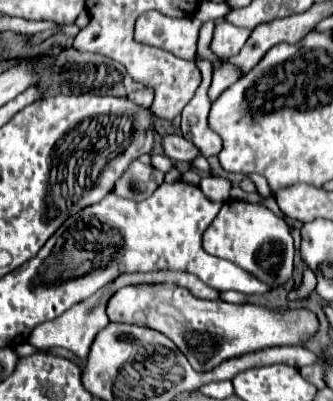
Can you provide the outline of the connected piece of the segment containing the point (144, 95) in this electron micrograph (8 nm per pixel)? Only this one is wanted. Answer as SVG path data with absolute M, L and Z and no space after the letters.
M144 88L144 90L138 90L138 92L132 92L130 96L128 96L130 100L134 100L136 104L142 104L142 106L150 106L152 104L152 100L154 100L154 90L152 88Z

